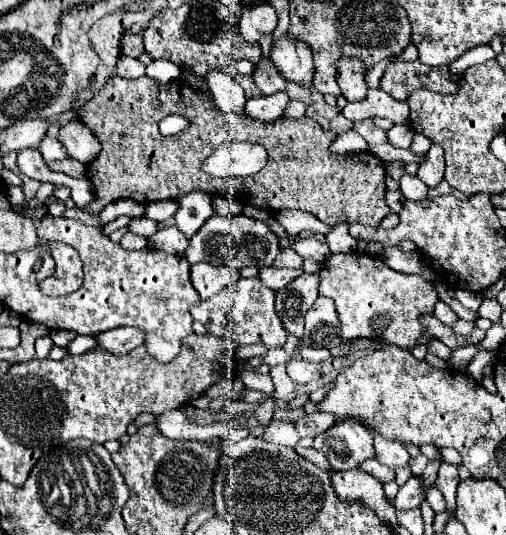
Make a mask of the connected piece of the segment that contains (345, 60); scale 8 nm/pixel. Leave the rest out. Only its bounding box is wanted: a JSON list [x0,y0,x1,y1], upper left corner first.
[336,57,368,101]

